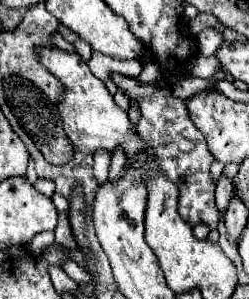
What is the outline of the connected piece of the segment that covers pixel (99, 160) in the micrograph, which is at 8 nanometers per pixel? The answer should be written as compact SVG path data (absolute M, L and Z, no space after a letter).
M102 151L102 155L94 155L94 177L98 181L98 185L104 185L108 179L108 167L110 167L110 159L106 155L106 151Z

